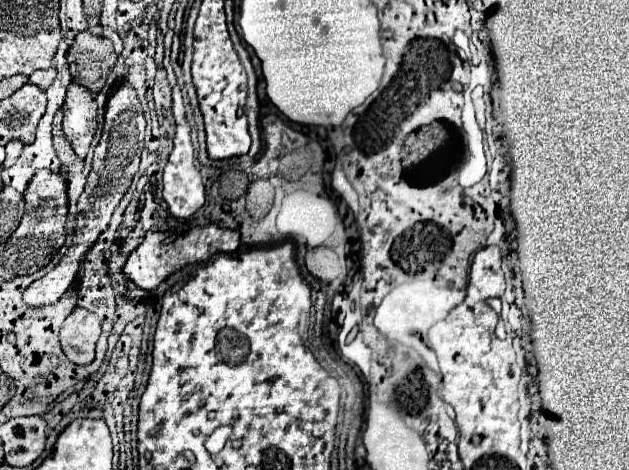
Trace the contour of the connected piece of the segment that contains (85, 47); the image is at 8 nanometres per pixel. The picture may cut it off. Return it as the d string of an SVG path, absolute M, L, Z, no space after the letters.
M82 31L76 35L72 47L66 53L66 59L72 81L84 85L90 93L96 95L104 87L118 57L110 39Z

